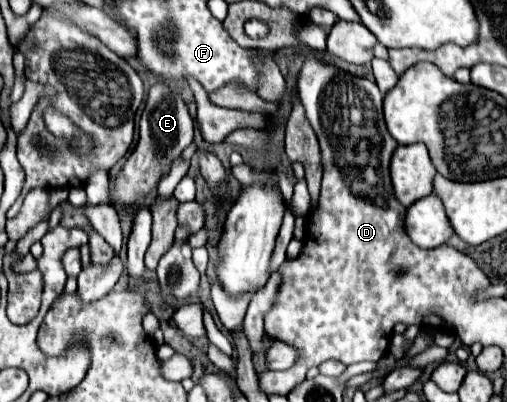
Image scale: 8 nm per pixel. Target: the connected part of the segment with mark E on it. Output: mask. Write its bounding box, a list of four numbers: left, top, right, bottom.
[109,80,193,204]

